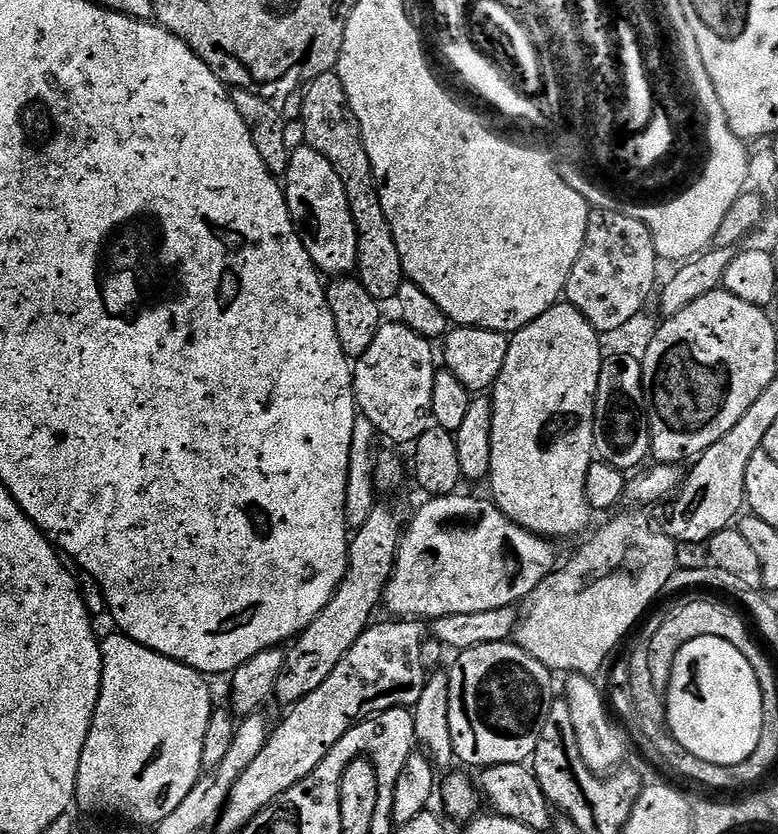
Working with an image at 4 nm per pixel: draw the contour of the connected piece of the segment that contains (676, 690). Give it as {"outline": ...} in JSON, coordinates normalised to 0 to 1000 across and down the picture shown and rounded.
{"outline":[[[904,763],[902,765],[892,765],[892,770],[882,770],[882,775],[877,775],[877,779],[871,779],[871,784],[864,795],[864,807],[861,808],[861,818],[859,819],[859,829],[856,831],[856,845],[857,874],[865,886],[875,891],[887,904],[892,904],[892,908],[901,910],[902,914],[916,917],[922,922],[936,921],[936,923],[941,923],[945,922],[947,916],[959,914],[959,909],[964,909],[969,904],[970,896],[974,894],[974,885],[978,884],[979,879],[979,827],[977,826],[974,813],[969,808],[969,799],[964,799],[964,794],[959,794],[959,784],[954,779],[949,779],[949,775],[943,775],[922,763]]]}

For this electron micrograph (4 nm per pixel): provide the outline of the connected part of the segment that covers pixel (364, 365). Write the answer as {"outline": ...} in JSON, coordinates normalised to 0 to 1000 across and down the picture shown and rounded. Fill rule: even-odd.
{"outline":[[[518,386],[509,388],[490,387],[481,410],[470,424],[456,428],[452,444],[452,462],[458,474],[458,487],[461,498],[476,505],[490,524],[505,528],[509,532],[533,534],[536,525],[548,514],[557,512],[555,478],[558,477],[558,448],[563,445],[563,427],[555,423],[557,414]]]}

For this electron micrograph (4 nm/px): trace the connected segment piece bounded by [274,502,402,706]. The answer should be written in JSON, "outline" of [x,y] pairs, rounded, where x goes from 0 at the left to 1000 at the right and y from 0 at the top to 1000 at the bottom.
{"outline":[[[486,602],[481,612],[476,612],[476,621],[456,634],[447,653],[447,682],[442,697],[434,703],[429,717],[424,717],[419,731],[414,731],[414,736],[409,736],[409,741],[404,741],[404,746],[398,746],[398,751],[393,751],[393,755],[369,778],[362,808],[357,808],[355,819],[352,839],[356,845],[374,847],[393,837],[393,832],[404,832],[404,827],[424,813],[429,799],[445,789],[450,775],[455,775],[455,770],[460,770],[479,747],[478,737],[483,728],[490,728],[494,709],[509,677],[515,641],[517,624],[514,628],[508,612],[494,602]]]}

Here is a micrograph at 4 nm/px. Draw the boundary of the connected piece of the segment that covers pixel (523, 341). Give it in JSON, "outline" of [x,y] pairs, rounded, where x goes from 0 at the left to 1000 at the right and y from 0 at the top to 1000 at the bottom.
{"outline":[[[729,362],[712,366],[702,376],[686,381],[675,393],[657,399],[653,418],[650,420],[650,434],[645,439],[645,448],[640,448],[636,460],[630,466],[630,478],[635,492],[635,506],[630,520],[630,582],[632,580],[631,598],[635,601],[643,615],[656,621],[666,631],[671,631],[677,638],[685,638],[688,643],[708,645],[721,650],[729,643],[740,643],[744,638],[757,637],[756,627],[763,622],[763,615],[756,607],[753,597],[753,568],[763,554],[766,541],[766,526],[763,525],[763,511],[766,510],[766,474],[769,472],[769,453],[771,440],[776,433],[778,423],[771,422],[772,399],[744,374],[740,368]]]}

